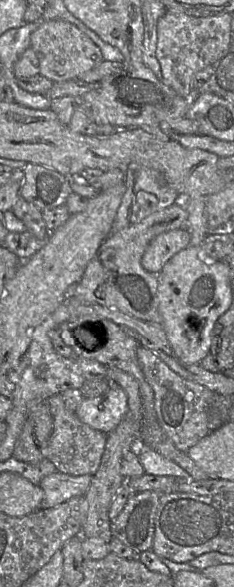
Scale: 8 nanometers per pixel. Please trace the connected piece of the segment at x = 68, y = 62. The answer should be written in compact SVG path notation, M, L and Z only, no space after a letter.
M41 20L30 39L40 63L40 74L53 82L77 80L104 61L99 46L76 25L66 20Z

